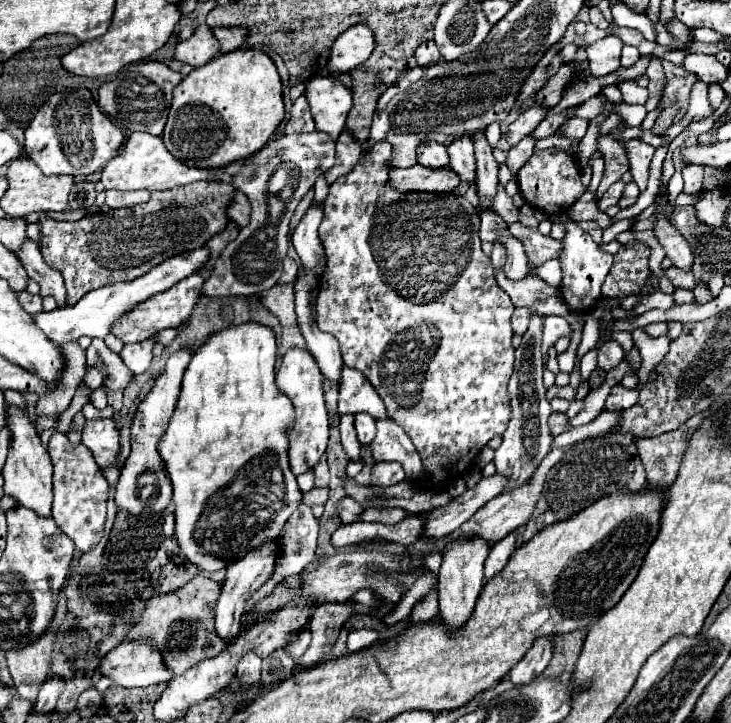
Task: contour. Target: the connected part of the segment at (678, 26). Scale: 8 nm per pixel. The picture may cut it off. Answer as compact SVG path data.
M672 20L670 24L668 24L668 32L680 42L680 44L690 44L690 40L688 40L688 30L684 28L684 24L680 22L680 20Z

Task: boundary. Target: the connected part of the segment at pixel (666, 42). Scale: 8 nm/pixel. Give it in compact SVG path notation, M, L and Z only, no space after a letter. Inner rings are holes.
M659 21L653 23L653 26L657 32L656 42L660 45L669 46L672 48L678 48L677 42L667 32L666 28Z

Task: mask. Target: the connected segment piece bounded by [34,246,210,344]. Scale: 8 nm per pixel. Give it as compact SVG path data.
M208 246L198 248L194 252L184 252L182 256L172 256L170 260L154 266L142 278L136 278L136 280L124 282L124 284L110 284L110 286L92 290L76 306L64 306L64 308L56 308L52 312L40 312L40 314L34 316L34 322L56 344L64 344L64 342L68 342L68 338L78 340L80 336L106 338L110 334L110 326L114 324L114 320L118 320L122 316L122 310L130 310L132 306L146 300L148 296L168 290L170 286L174 286L182 278L186 278L186 276L194 274L196 270L200 270L208 260L210 260Z

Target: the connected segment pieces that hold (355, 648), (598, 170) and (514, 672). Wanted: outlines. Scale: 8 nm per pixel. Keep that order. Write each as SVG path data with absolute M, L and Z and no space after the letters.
M354 630L348 636L348 652L360 652L366 648L372 648L376 642L384 640L378 630Z
M599 152L593 153L588 161L588 165L590 165L592 168L592 179L588 187L588 190L596 192L600 184L600 181L602 180L602 176L605 169L604 159L601 153Z
M538 638L534 646L526 652L526 656L510 670L508 678L514 686L520 684L530 684L534 678L538 678L546 666L550 664L552 658L552 648L550 648L550 638Z

